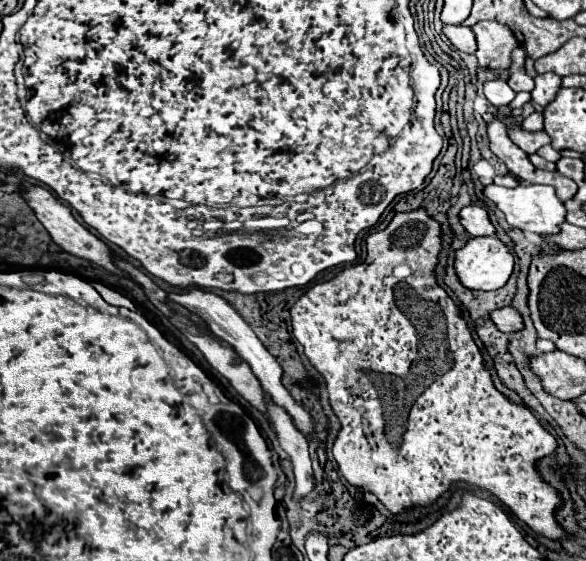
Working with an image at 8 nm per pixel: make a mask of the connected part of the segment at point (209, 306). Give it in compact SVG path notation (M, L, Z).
M195 288L195 290L187 290L187 292L171 292L169 298L171 298L173 302L179 302L179 304L185 306L187 310L191 310L193 314L199 314L199 316L207 322L207 326L211 328L211 332L215 332L219 338L223 338L225 342L229 342L229 344L237 350L237 354L251 366L251 370L253 370L253 374L259 378L263 390L269 392L271 398L275 398L275 404L283 406L283 408L291 414L291 418L295 420L295 426L299 426L299 430L305 430L307 438L311 436L311 432L313 432L313 420L311 420L309 412L303 410L299 404L295 404L295 400L289 396L289 392L283 388L283 384L281 384L281 374L283 374L281 366L279 366L277 360L267 352L267 348L261 344L261 340L255 336L255 332L249 328L249 324L247 324L221 296L217 296L217 294L213 294L213 292L205 292L205 290Z

